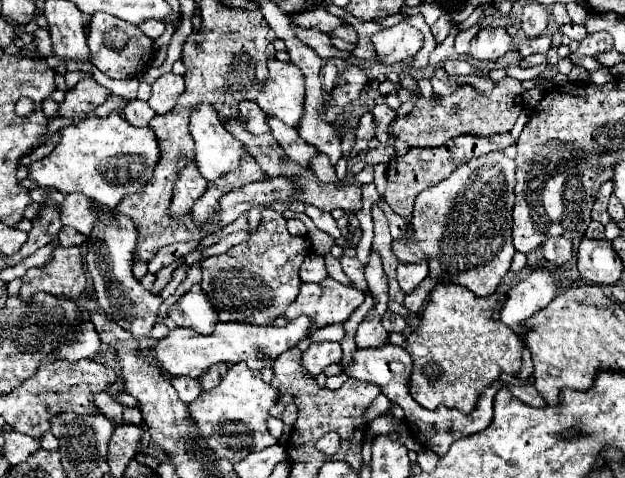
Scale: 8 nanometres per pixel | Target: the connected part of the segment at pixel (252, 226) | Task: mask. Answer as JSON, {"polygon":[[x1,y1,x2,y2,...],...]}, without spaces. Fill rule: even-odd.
{"polygon":[[266,206,260,207,252,207,250,211,248,211,248,233,254,233,256,229,258,229,258,225,260,225,260,221,262,221,262,215,260,215,260,211,262,211]]}

